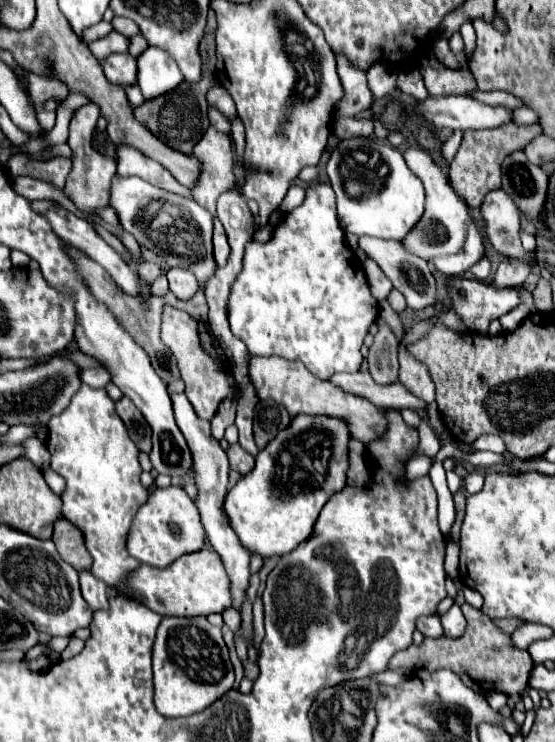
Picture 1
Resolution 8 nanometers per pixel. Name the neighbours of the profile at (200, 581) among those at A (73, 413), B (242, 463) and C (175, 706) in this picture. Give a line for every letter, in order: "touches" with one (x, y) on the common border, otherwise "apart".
A: touches (131, 574)
B: apart
C: touches (185, 616)

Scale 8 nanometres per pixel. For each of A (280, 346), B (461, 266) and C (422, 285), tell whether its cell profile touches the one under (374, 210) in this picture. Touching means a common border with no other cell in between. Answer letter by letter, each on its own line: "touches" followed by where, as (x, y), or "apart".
A: touches (336, 209)
B: touches (423, 189)
C: touches (380, 238)

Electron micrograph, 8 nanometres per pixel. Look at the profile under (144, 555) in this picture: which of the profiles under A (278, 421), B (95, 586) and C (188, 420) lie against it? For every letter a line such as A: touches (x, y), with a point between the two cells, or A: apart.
A: apart
B: apart
C: touches (200, 519)

